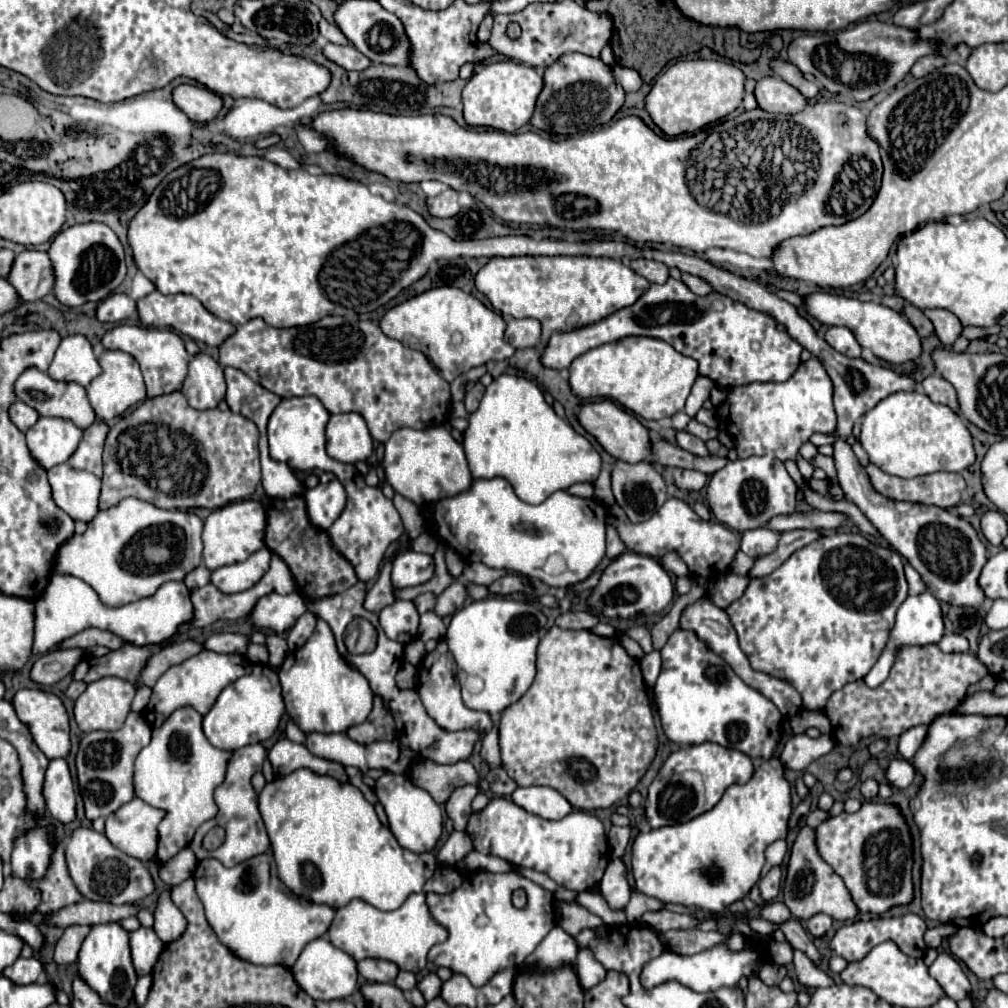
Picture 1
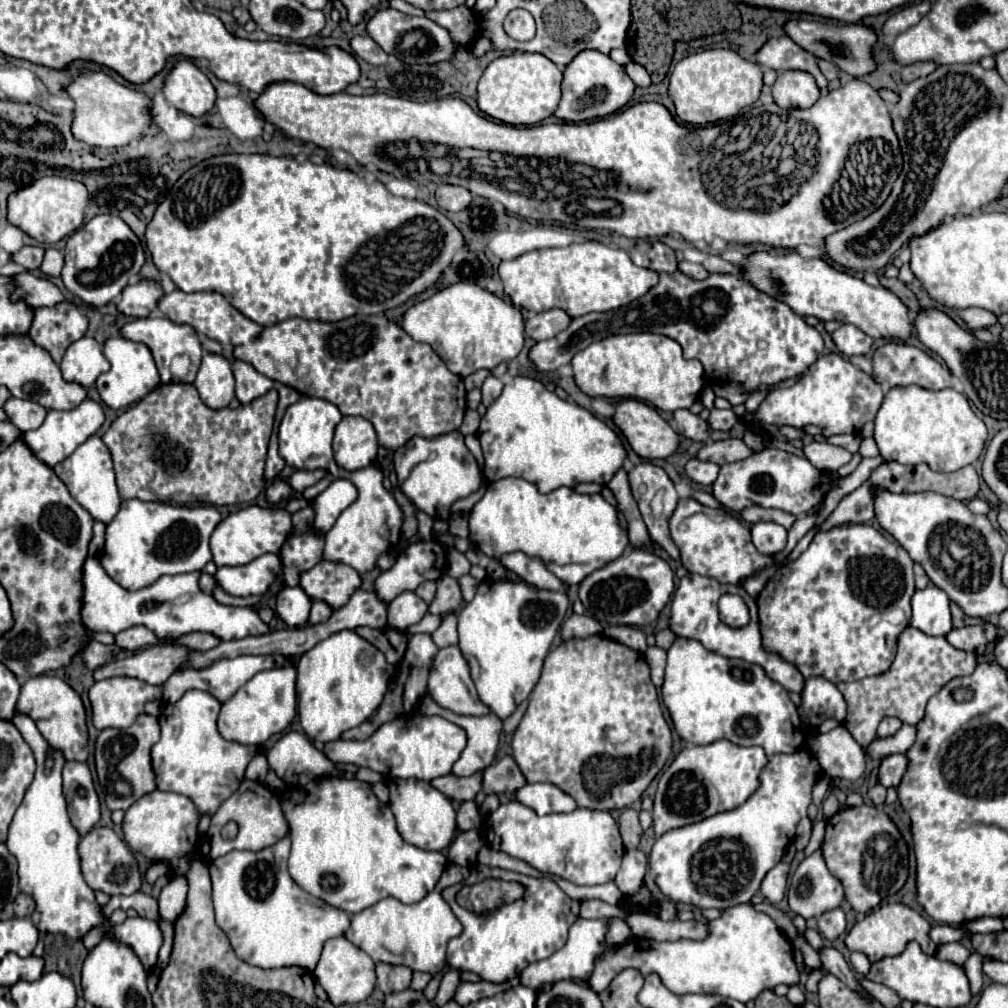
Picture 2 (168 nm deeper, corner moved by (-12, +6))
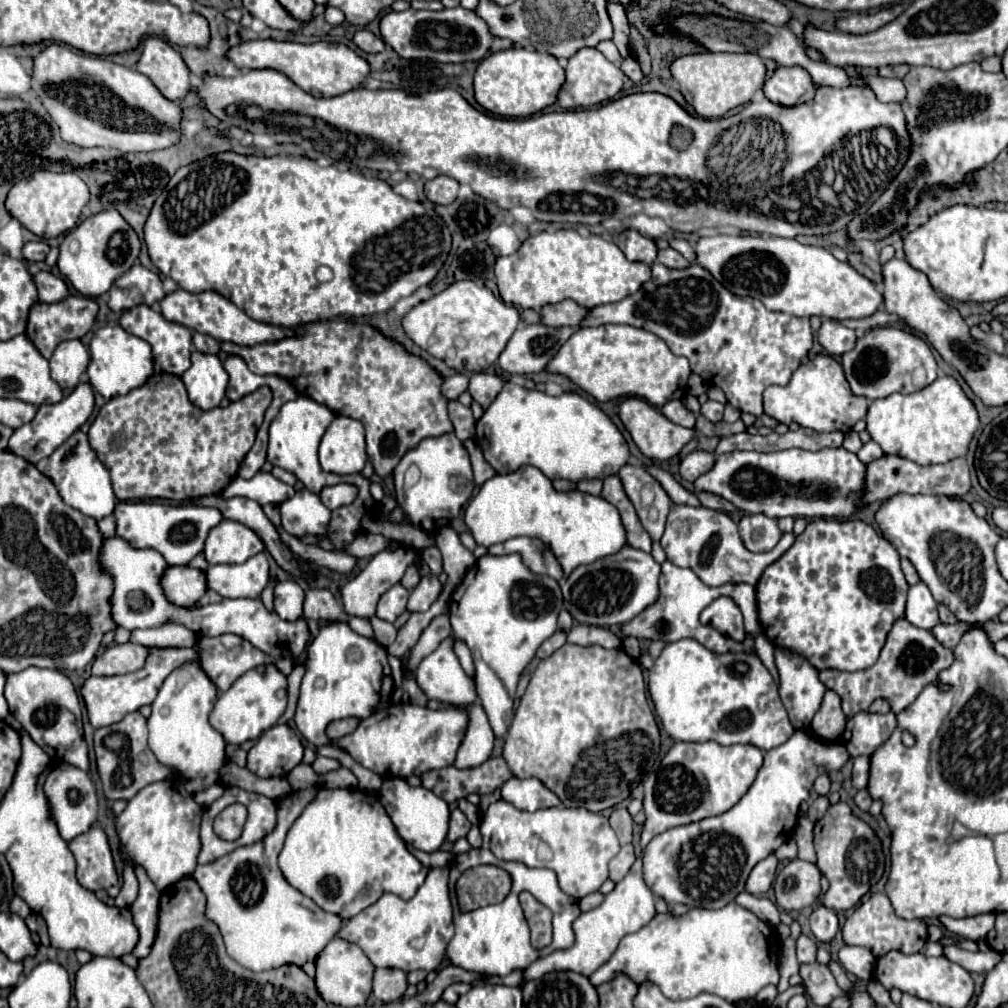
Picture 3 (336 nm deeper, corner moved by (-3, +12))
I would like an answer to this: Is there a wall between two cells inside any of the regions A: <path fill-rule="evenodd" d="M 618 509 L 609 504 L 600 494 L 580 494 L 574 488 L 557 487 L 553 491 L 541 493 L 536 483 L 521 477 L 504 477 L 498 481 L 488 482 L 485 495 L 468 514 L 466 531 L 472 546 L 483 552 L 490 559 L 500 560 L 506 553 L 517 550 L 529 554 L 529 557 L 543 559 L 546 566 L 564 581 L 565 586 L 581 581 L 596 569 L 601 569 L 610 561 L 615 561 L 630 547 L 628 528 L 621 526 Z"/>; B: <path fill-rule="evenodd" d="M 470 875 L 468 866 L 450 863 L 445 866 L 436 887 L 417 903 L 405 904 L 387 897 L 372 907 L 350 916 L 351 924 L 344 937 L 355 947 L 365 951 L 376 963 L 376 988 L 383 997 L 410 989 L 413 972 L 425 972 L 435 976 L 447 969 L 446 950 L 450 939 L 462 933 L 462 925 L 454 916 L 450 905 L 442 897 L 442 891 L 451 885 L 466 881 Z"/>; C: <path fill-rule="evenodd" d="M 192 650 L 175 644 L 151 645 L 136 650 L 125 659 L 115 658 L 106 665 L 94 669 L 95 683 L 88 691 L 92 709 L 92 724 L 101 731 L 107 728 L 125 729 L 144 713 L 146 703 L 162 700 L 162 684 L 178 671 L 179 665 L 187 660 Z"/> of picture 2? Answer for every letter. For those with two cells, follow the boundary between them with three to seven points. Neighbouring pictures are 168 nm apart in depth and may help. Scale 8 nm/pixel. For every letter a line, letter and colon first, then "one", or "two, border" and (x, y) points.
A: one
B: two, border (376, 963), (403, 964), (414, 971)
C: two, border (96, 680), (122, 675), (145, 680), (151, 684), (161, 684)

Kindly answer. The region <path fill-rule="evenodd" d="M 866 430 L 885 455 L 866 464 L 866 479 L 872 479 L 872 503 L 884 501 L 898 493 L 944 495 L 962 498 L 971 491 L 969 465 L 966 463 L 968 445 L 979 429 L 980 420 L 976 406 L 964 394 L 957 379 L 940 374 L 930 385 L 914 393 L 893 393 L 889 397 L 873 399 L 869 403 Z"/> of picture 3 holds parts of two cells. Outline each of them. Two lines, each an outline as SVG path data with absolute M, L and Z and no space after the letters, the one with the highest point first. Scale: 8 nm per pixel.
M940 374L930 385L914 393L893 393L889 397L873 399L869 403L866 420L866 430L885 454L899 455L918 465L945 464L952 459L965 458L968 445L979 429L980 420L976 406L964 394L957 379L946 374Z
M885 454L866 464L866 479L872 479L872 503L884 501L898 493L944 495L950 498L962 498L971 491L969 465L966 458L957 458L945 464L918 465L899 455Z

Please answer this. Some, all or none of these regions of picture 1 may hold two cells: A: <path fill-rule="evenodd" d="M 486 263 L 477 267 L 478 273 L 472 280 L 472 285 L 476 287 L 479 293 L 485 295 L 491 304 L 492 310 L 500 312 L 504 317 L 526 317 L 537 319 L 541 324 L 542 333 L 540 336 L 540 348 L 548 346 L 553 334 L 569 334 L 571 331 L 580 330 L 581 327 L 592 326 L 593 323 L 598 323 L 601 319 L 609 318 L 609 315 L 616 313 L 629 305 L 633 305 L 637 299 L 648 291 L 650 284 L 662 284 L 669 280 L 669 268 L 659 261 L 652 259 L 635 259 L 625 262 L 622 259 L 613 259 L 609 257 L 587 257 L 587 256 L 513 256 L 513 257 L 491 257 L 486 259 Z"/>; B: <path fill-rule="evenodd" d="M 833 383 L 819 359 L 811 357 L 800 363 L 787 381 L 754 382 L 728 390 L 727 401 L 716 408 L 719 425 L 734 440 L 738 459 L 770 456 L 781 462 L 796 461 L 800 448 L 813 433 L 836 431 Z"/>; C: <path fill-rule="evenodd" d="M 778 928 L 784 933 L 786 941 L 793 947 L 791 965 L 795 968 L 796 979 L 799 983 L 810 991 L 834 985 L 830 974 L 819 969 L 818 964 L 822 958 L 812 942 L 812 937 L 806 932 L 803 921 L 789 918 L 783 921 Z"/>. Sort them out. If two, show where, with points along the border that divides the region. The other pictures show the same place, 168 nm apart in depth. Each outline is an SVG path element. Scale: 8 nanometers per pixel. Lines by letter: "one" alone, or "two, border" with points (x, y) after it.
A: two, border (626, 263), (638, 274), (644, 276), (650, 283)
B: one
C: two, border (793, 948), (801, 950), (817, 966)

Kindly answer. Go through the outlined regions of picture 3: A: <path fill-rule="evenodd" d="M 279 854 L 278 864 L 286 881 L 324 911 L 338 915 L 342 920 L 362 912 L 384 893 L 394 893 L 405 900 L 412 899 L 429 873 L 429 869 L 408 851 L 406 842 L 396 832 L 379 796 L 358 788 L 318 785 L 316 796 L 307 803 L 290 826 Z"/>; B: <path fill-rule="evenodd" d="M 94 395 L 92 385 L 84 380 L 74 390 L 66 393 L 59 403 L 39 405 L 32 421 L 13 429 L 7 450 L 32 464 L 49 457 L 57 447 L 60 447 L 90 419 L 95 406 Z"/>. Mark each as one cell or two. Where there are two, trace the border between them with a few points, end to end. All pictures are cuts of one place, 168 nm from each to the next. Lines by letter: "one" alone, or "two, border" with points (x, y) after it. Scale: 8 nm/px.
A: one
B: one

